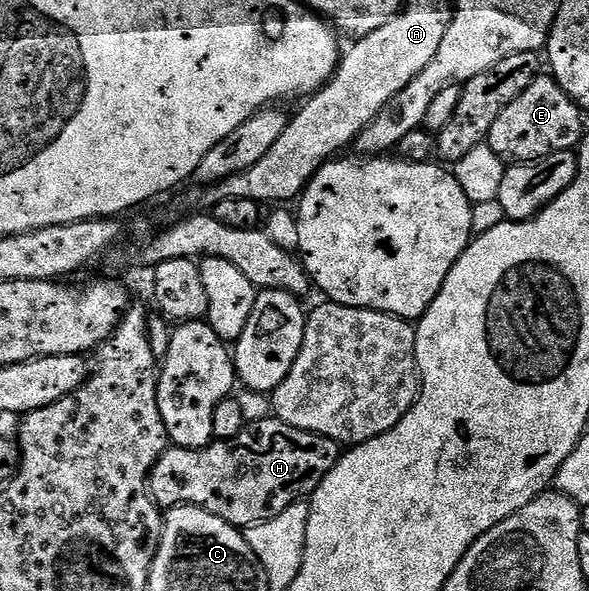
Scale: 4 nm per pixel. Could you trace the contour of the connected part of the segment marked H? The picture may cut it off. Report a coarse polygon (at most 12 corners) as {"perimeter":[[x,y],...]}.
{"perimeter":[[276,416],[149,474],[238,528],[308,499],[343,447]]}

